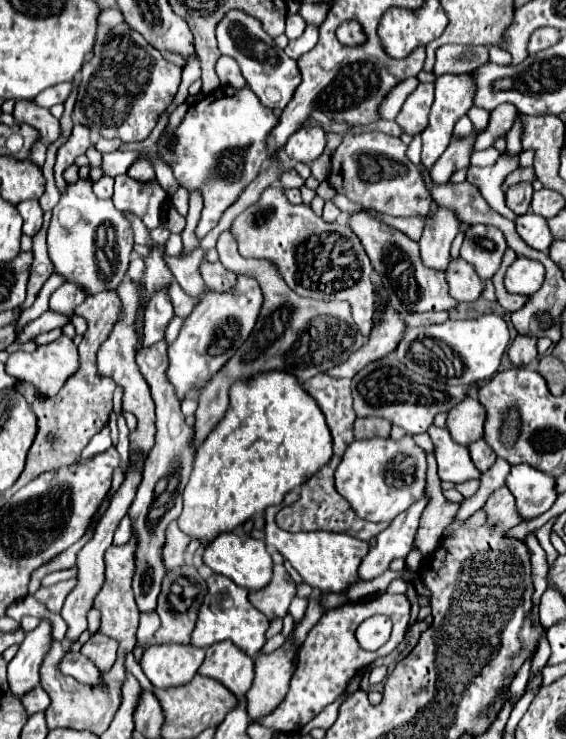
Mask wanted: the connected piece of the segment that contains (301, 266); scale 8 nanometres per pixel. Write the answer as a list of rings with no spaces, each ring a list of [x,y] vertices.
[[[266,188],[262,192],[260,200],[234,220],[232,232],[238,240],[238,250],[244,258],[270,260],[278,268],[278,272],[286,280],[286,284],[300,296],[314,298],[314,300],[346,300],[346,302],[350,302],[354,322],[360,328],[360,332],[368,338],[368,334],[372,330],[372,314],[374,314],[374,284],[370,282],[372,264],[370,264],[370,258],[366,256],[358,236],[348,226],[342,226],[336,222],[326,222],[318,214],[314,214],[314,210],[310,206],[290,204],[280,190]]]

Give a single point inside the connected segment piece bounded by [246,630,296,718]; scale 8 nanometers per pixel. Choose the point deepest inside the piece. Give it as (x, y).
(273, 671)

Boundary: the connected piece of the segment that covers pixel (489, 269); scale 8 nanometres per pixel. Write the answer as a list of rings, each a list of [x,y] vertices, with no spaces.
[[[474,224],[464,236],[460,256],[464,262],[474,266],[480,280],[490,280],[500,268],[504,250],[506,240],[496,226]]]

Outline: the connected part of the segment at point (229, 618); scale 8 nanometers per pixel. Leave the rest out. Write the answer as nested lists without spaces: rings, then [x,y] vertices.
[[[212,574],[208,580],[208,594],[204,598],[204,604],[200,606],[196,628],[192,632],[192,646],[208,648],[214,642],[232,640],[236,646],[240,646],[248,656],[256,656],[262,646],[266,644],[266,632],[270,628],[270,620],[256,610],[248,600],[248,590],[236,586],[230,578]]]

